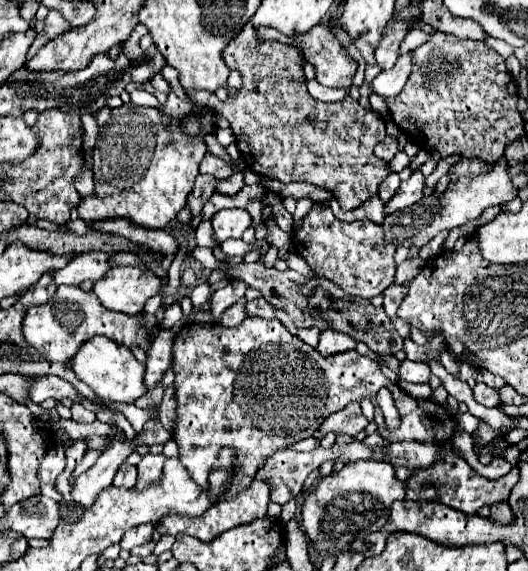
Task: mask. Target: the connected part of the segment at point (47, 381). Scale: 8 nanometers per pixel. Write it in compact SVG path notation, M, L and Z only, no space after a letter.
M38 376L34 386L32 386L32 394L30 394L32 402L44 402L48 398L56 398L56 400L62 400L62 398L70 398L72 402L78 402L82 404L84 408L92 410L94 414L100 412L100 410L110 410L114 414L120 414L120 410L116 408L110 408L108 404L104 402L98 402L98 400L90 400L86 396L82 396L70 382L58 378L58 376Z

